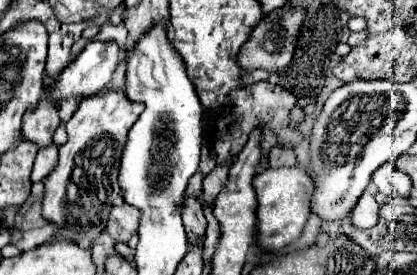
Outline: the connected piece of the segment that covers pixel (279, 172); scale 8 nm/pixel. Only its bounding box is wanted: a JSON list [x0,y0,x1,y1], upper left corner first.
[254,166,314,250]

